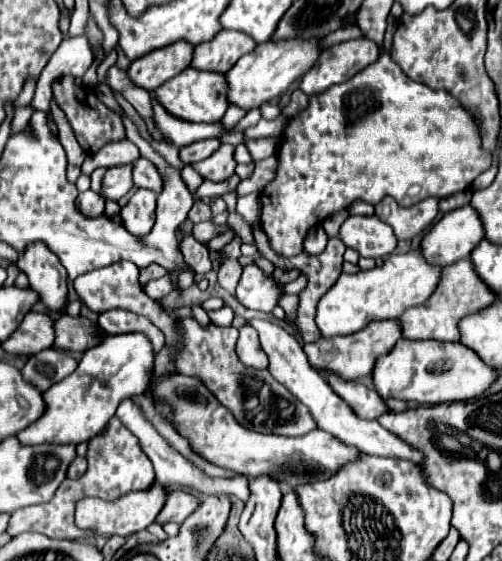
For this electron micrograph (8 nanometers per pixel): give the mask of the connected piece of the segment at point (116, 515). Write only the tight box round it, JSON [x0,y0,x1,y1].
[75,480,167,536]

